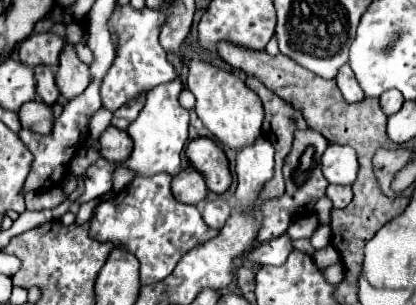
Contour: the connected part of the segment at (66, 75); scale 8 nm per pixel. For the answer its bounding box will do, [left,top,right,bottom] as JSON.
[56,43,90,99]

